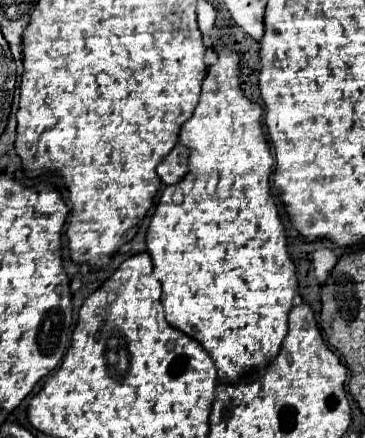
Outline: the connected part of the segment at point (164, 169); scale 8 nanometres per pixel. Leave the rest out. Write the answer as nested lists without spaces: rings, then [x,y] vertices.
[[[177,144],[165,158],[163,162],[157,166],[157,174],[161,178],[161,182],[167,184],[175,184],[179,182],[185,174],[187,174],[187,148]]]

